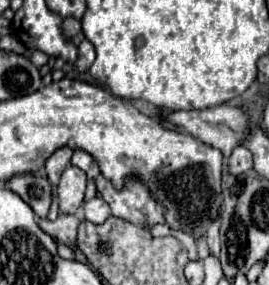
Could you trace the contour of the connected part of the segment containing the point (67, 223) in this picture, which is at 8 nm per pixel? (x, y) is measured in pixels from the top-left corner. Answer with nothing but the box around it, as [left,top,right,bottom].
[39,214,79,246]

